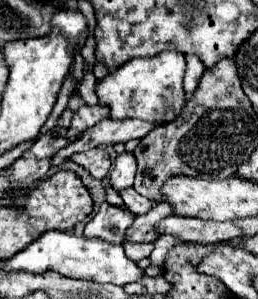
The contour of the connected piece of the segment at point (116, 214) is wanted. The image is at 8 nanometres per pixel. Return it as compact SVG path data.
M101 204L99 212L85 224L83 236L87 240L99 238L109 244L121 244L125 230L133 224L133 214L127 208Z

